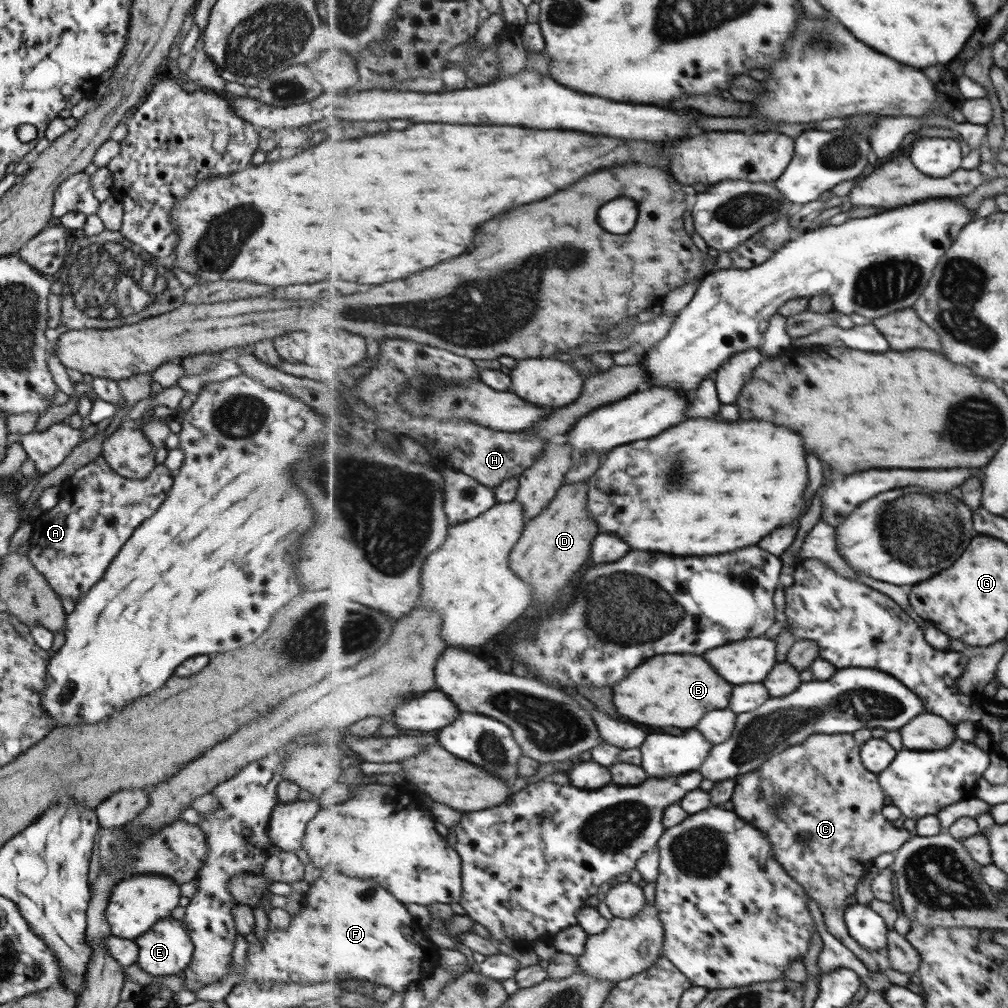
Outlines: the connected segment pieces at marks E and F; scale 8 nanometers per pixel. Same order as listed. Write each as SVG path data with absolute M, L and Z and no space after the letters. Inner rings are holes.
M171 916L155 922L149 930L134 938L134 942L138 946L136 963L152 977L181 974L191 960L194 947L183 920L175 920Z
M322 870L321 880L325 880L325 884L321 884L319 888L317 888L315 884L307 884L306 891L303 893L303 895L307 897L307 904L309 904L309 900L313 900L313 904L317 904L317 908L315 908L315 906L305 906L305 908L301 908L301 912L298 911L296 914L293 914L290 918L289 925L284 929L277 929L276 927L269 925L266 929L264 942L260 942L252 935L245 937L247 942L245 972L243 972L243 977L237 983L254 981L257 984L263 984L264 982L287 982L312 985L319 982L337 982L342 986L345 985L346 987L351 988L352 984L345 984L345 980L350 980L351 983L356 980L368 980L369 982L375 982L373 986L387 986L393 991L403 992L404 990L407 990L407 986L409 986L411 982L420 982L422 978L431 976L435 970L441 966L440 948L429 939L428 934L425 931L426 927L419 924L414 915L411 914L411 911L406 907L406 903L395 898L395 895L391 894L391 891L387 891L387 888L383 887L382 884L377 883L375 880L349 878L349 875L343 875L337 870Z

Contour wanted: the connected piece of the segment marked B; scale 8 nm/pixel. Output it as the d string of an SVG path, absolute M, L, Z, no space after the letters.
M661 654L639 666L635 674L615 686L614 703L619 712L649 726L693 728L711 710L725 710L731 702L733 686L701 656Z

